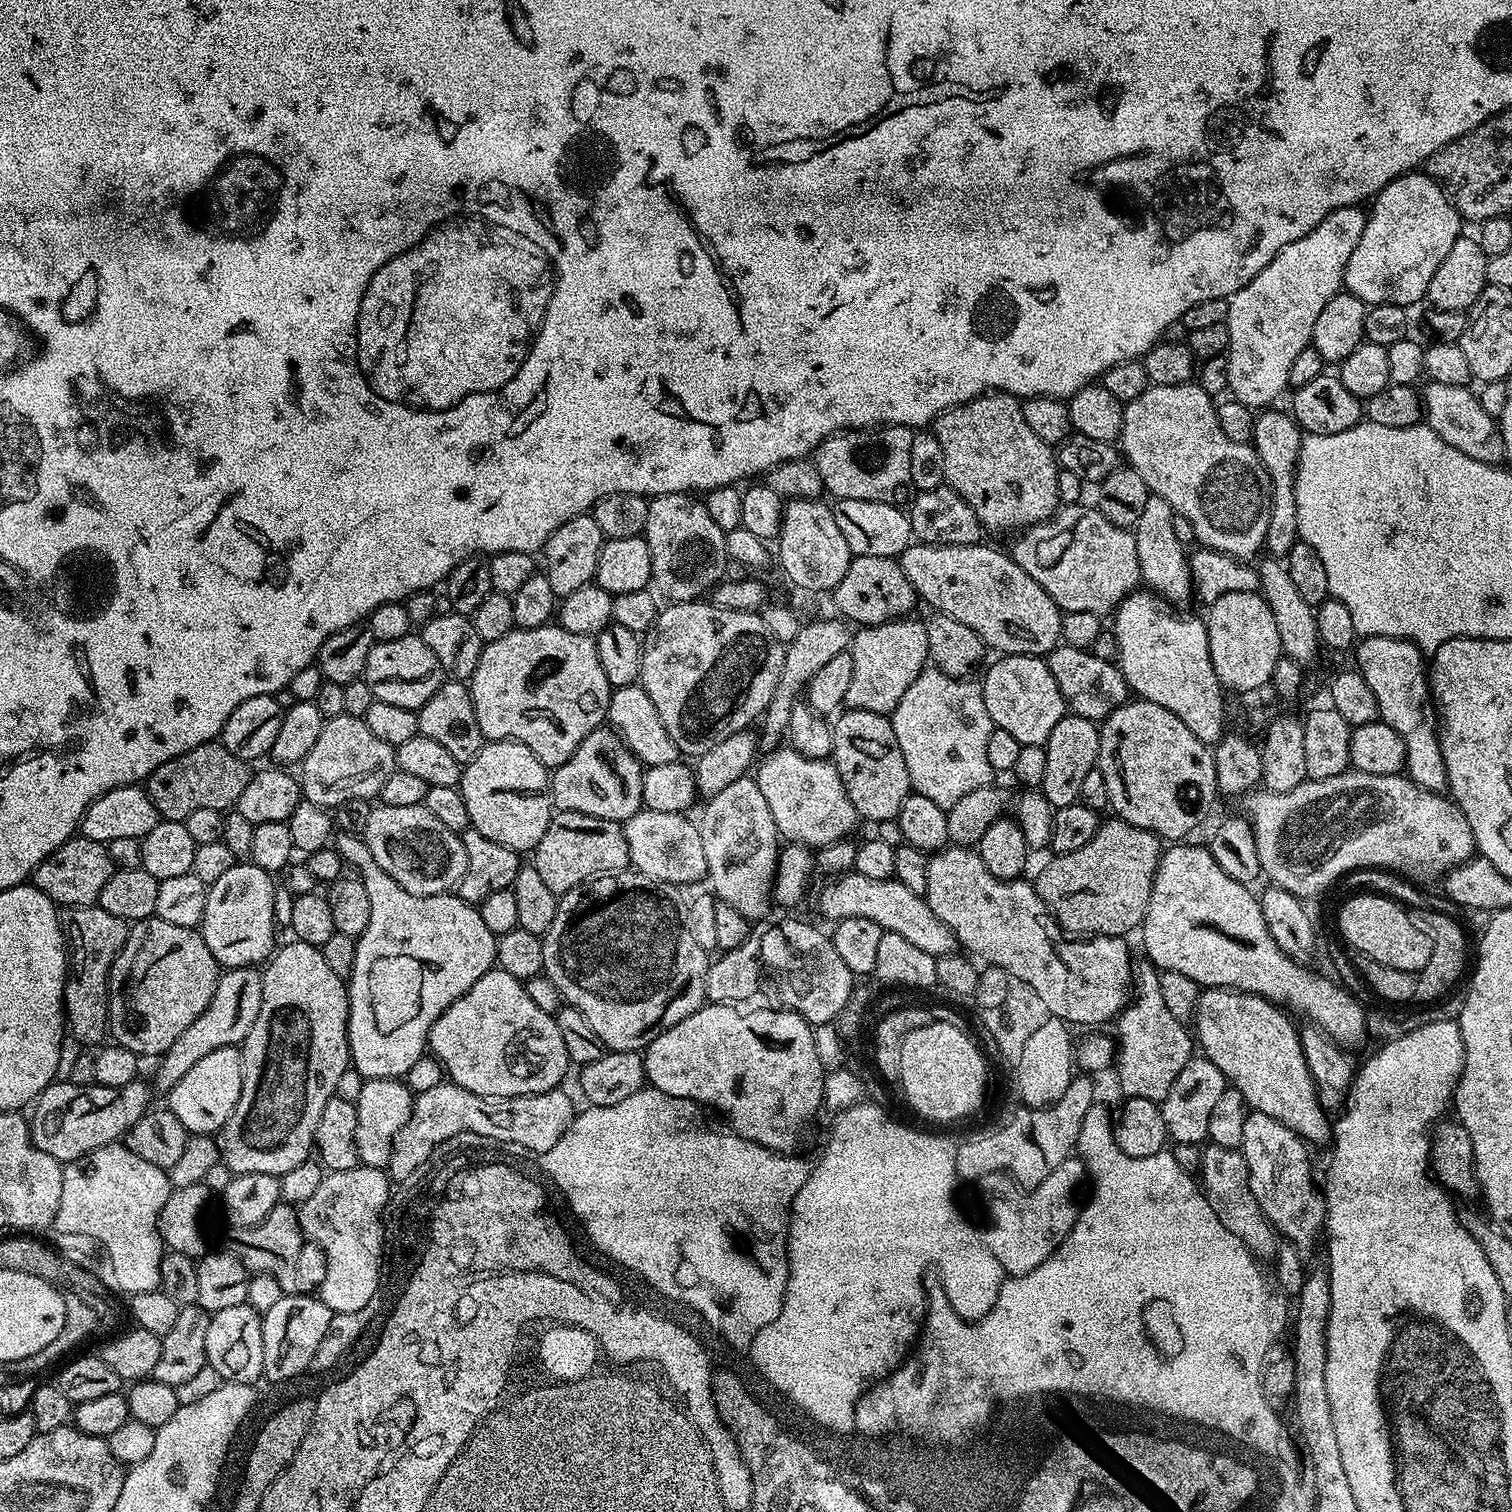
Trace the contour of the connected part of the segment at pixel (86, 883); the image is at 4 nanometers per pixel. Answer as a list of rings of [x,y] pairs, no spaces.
[[[77,834],[62,846],[58,846],[54,854],[47,856],[36,867],[30,880],[34,887],[42,890],[56,905],[77,908],[99,901],[102,886],[110,882],[113,871],[114,865],[108,853],[108,846]]]

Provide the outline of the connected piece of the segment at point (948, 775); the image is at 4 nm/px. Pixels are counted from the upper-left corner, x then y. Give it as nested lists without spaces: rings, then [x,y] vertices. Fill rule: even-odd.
[[[929,667],[920,673],[919,678],[902,694],[902,702],[892,713],[890,719],[894,726],[894,738],[898,738],[898,746],[902,750],[902,758],[906,758],[906,770],[912,783],[912,792],[930,798],[930,802],[938,802],[938,806],[950,809],[962,794],[970,794],[970,790],[989,787],[993,783],[994,773],[990,761],[986,759],[986,745],[994,727],[990,718],[990,710],[986,710],[984,685],[975,679],[959,680],[939,672],[936,667]]]

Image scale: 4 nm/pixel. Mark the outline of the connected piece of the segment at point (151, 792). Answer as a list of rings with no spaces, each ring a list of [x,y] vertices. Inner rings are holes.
[[[209,742],[194,746],[194,750],[158,766],[158,770],[151,772],[147,778],[146,791],[160,817],[184,821],[194,814],[194,810],[224,812],[231,809],[238,798],[242,798],[242,790],[246,790],[246,782],[250,782],[252,774],[249,761],[234,758],[234,754],[230,754],[222,743]]]

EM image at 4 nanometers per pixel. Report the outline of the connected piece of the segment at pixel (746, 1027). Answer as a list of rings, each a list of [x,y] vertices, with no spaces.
[[[705,1003],[704,1007],[698,1009],[694,1014],[682,1018],[670,1030],[658,1034],[654,1042],[650,1042],[648,1047],[643,1049],[644,1074],[647,1083],[651,1087],[662,1090],[662,1094],[674,1094],[674,1098],[690,1098],[705,1109],[717,1108],[728,1119],[727,1127],[736,1135],[746,1138],[754,1146],[760,1144],[764,1148],[769,1148],[772,1154],[792,1154],[797,1151],[796,1143],[800,1140],[800,1135],[808,1128],[808,1123],[816,1116],[816,1111],[821,1111],[824,1102],[824,1077],[826,1067],[819,1060],[818,1050],[815,1049],[815,1034],[813,1025],[801,1018],[796,1012],[781,1012],[779,1008],[767,1006],[756,1006],[751,1010],[741,1010],[739,1007],[730,1004]]]

